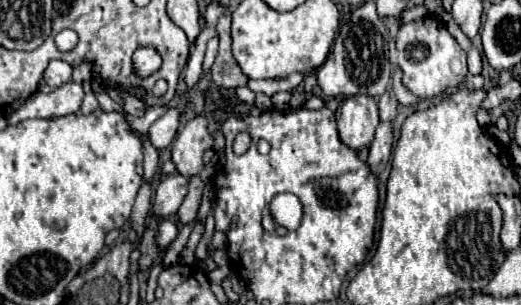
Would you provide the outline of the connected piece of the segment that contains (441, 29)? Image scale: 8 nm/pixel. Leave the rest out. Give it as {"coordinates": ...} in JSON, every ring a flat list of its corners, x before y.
{"coordinates":[[425,16,399,28,397,34,397,66,403,72,403,86,421,100,443,94,447,88,459,88,467,78,467,52,447,32,441,20]]}

